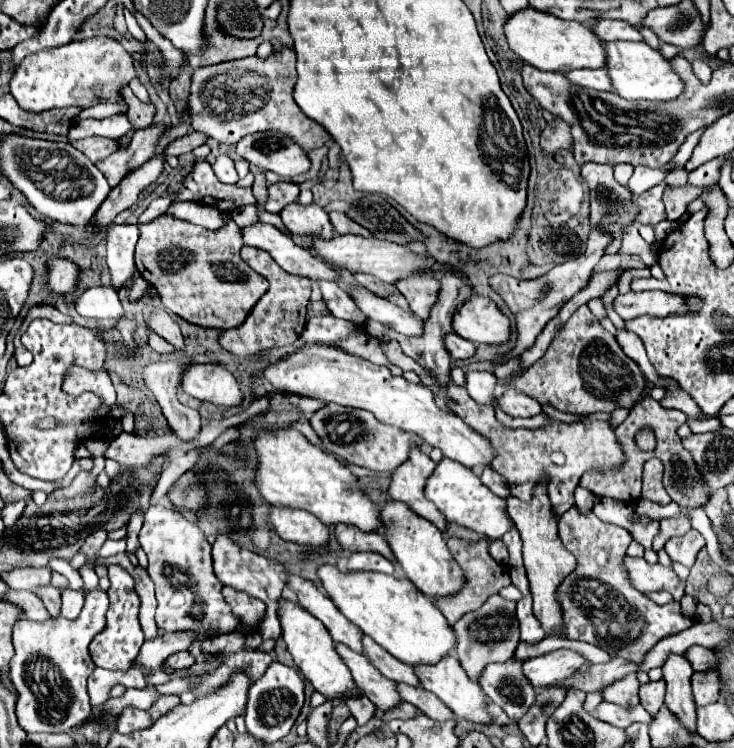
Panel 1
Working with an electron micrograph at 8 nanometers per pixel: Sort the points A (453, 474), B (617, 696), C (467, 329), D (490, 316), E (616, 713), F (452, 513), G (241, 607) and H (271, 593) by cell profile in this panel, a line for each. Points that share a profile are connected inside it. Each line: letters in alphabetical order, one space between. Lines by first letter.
A F
B
C D
E
G
H

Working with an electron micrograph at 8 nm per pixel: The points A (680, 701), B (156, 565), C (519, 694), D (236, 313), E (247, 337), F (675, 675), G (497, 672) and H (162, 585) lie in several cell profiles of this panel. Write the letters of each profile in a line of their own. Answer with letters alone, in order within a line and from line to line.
A F
B H
C G
D
E

